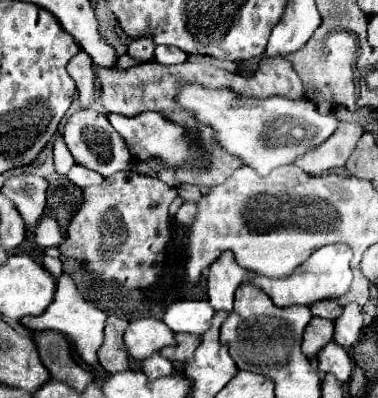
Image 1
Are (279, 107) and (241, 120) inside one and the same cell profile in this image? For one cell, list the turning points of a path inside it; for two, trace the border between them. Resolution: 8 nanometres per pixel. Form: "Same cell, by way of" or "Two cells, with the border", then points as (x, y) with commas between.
Same cell, by way of (261, 117)

